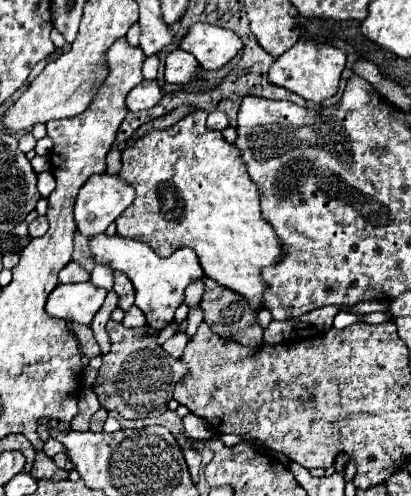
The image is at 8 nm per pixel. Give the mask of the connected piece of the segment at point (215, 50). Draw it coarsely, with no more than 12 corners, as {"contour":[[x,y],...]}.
{"contour":[[192,24],[180,48],[206,70],[238,52],[238,36],[212,24]]}

